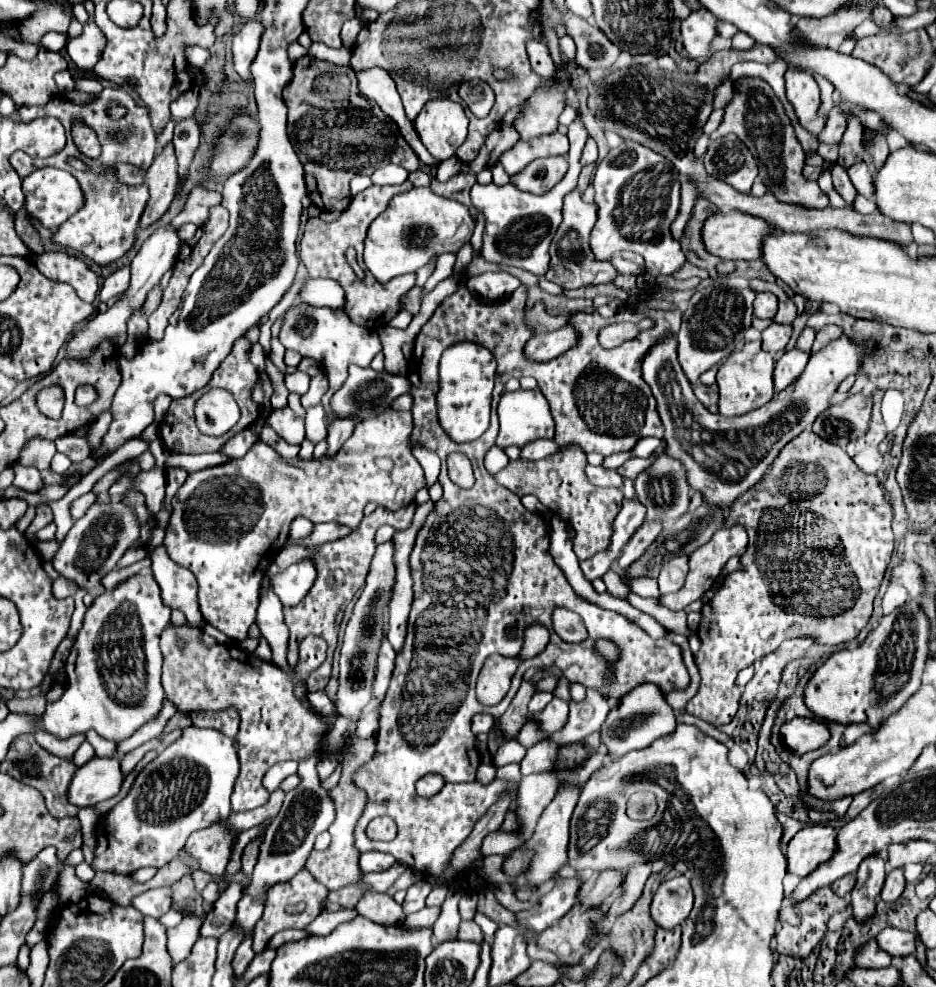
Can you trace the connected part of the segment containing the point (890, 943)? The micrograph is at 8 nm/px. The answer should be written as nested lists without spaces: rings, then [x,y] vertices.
[[[892,926],[884,928],[876,936],[878,946],[894,958],[902,958],[902,954],[914,954],[914,950],[916,950],[914,940],[916,940],[916,936],[912,932],[898,930],[898,928],[892,928]]]

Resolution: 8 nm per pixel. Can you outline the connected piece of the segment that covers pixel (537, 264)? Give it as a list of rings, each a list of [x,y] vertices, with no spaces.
[[[578,110],[576,120],[568,126],[568,138],[570,138],[570,152],[568,152],[570,168],[568,168],[566,176],[550,192],[540,194],[540,196],[522,192],[512,182],[508,182],[504,186],[496,186],[496,184],[488,184],[488,186],[474,184],[472,186],[472,192],[470,192],[472,204],[484,214],[484,220],[486,220],[482,256],[488,262],[496,262],[500,266],[516,266],[516,268],[528,270],[536,276],[546,274],[546,266],[550,262],[548,248],[550,248],[550,242],[552,242],[552,236],[554,236],[558,224],[562,222],[562,198],[570,190],[576,188],[578,174],[582,170],[580,154],[586,144],[588,132],[584,128],[580,110]]]

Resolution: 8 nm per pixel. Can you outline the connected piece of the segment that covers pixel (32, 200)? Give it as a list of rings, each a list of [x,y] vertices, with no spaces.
[[[40,168],[24,178],[24,194],[26,194],[26,210],[34,220],[40,220],[46,228],[58,228],[72,214],[76,214],[84,204],[84,192],[76,178],[68,170],[58,168]]]

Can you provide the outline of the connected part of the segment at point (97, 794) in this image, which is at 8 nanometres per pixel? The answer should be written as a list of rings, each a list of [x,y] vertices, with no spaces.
[[[98,758],[80,766],[68,786],[68,802],[74,806],[92,806],[120,792],[122,772],[118,758]]]

